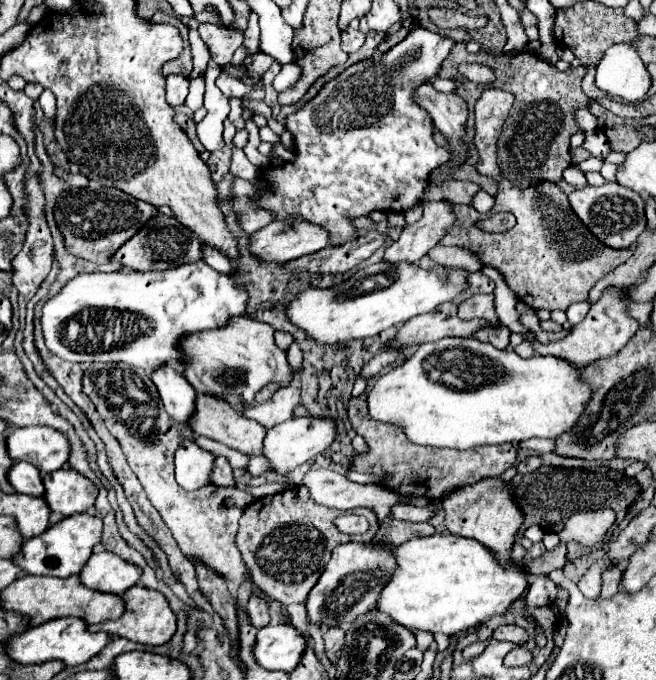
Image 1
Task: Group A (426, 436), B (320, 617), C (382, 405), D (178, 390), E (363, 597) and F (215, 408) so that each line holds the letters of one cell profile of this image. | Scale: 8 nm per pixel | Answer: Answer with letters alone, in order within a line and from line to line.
A C
B E
D
F

